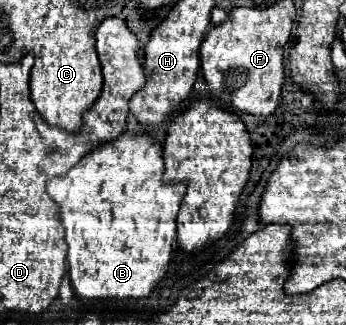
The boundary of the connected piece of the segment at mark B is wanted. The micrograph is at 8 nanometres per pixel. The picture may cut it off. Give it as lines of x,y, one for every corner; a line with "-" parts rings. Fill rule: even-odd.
125,130
119,138
105,142
93,152
85,154
65,176
57,176
47,182
49,196
61,208
69,278
79,298
83,300
145,298
157,288
171,260
173,242
177,236
175,218
187,188
183,182
165,184
163,172
165,164
159,142
153,140
151,136
131,134

